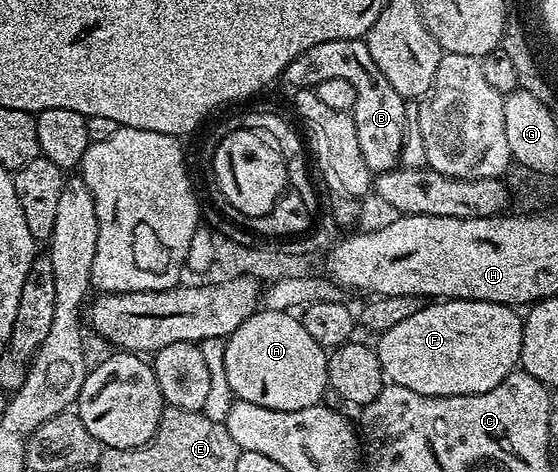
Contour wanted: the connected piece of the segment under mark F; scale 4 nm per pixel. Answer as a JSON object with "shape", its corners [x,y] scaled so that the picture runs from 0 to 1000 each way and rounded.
{"shape":[[[860,636],[760,642],[747,665],[677,714],[686,794],[703,814],[763,839],[869,835],[925,786],[937,731],[937,669],[923,661],[918,646]]]}

